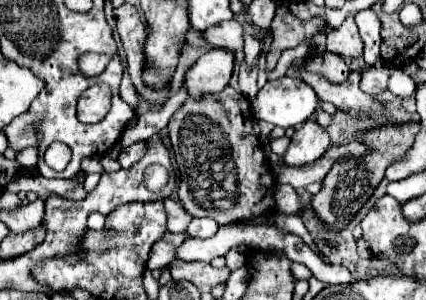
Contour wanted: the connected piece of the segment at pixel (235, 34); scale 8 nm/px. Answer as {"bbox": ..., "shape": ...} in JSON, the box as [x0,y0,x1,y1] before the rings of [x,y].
{"bbox":[202,21,242,51],"shape":[[[222,21],[212,29],[202,31],[202,37],[214,47],[228,47],[230,51],[242,49],[242,25],[232,21]]]}

